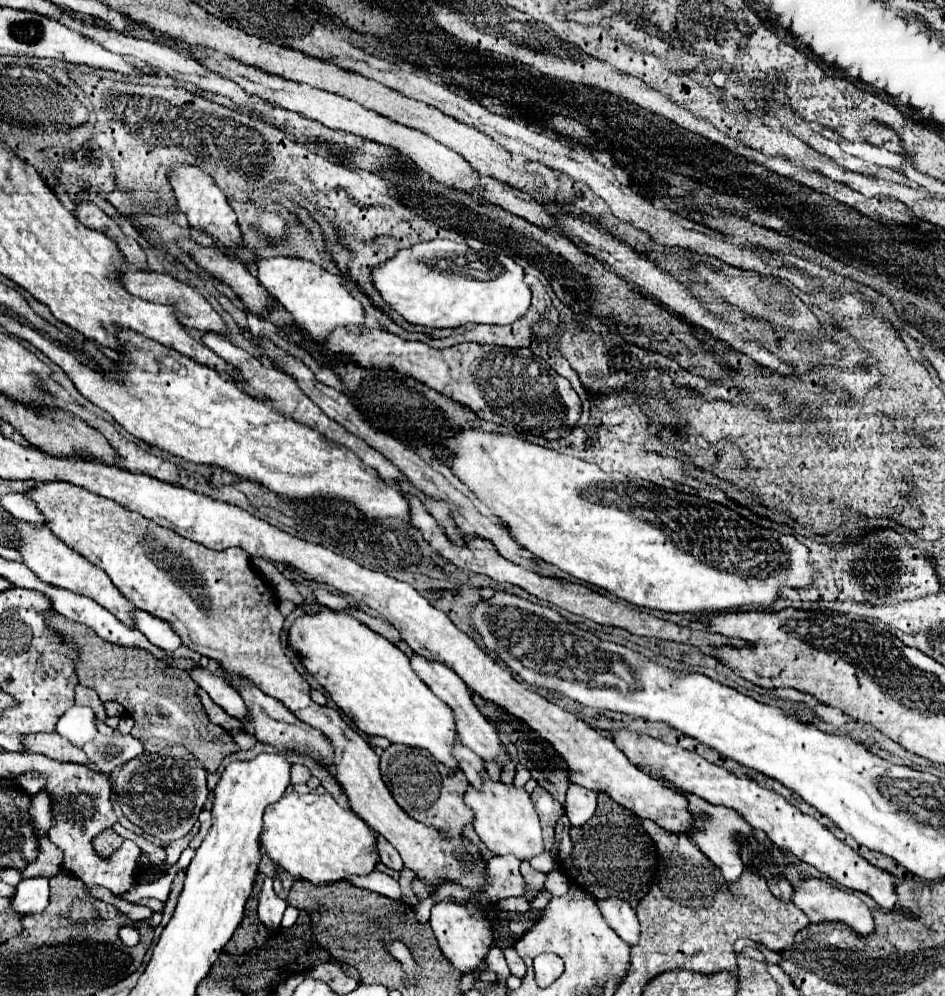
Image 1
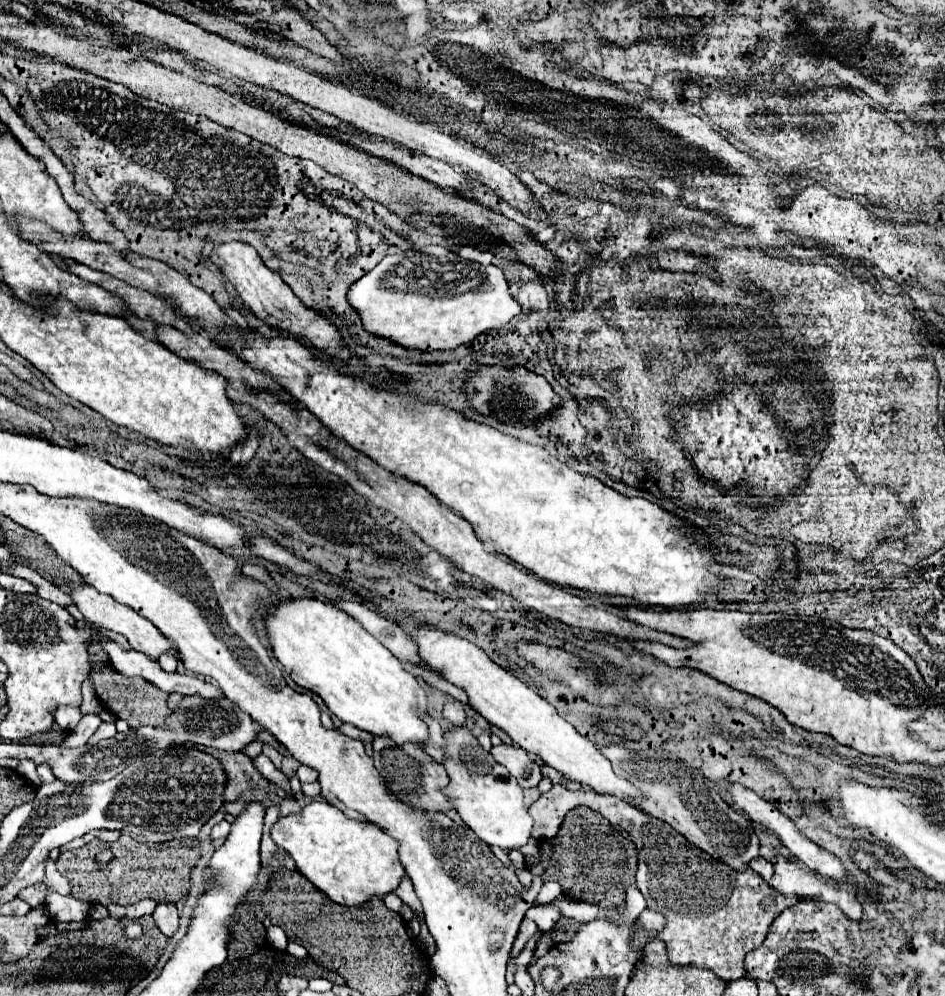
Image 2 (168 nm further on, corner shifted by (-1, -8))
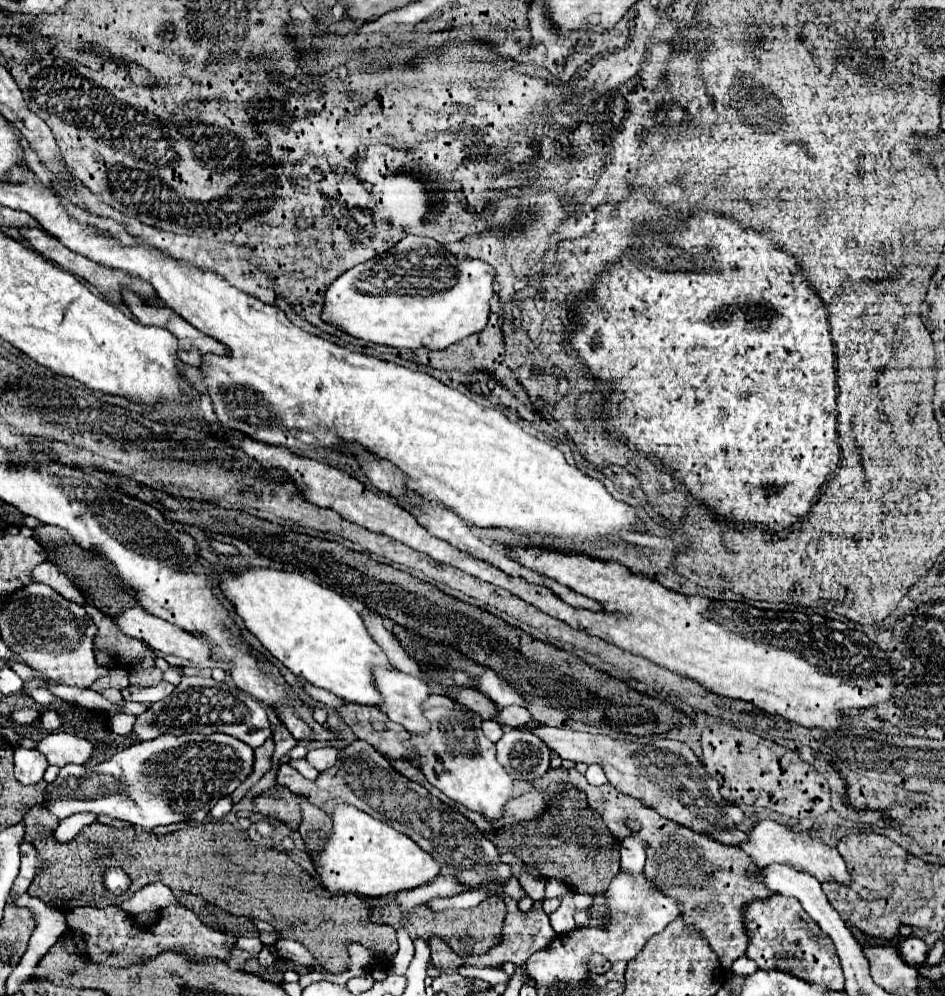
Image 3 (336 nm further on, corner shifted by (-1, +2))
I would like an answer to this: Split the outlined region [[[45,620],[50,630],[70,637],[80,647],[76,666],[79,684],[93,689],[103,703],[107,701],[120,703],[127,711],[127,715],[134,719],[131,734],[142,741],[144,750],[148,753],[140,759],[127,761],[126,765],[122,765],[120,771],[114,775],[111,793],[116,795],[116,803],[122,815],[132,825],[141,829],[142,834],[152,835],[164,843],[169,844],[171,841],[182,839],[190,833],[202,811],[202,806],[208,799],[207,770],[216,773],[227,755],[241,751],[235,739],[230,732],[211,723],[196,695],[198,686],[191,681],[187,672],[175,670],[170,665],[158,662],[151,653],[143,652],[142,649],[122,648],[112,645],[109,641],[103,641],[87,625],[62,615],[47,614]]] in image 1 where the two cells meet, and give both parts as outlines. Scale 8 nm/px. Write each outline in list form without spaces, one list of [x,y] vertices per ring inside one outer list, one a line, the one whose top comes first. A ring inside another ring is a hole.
[[[47,614],[45,620],[50,630],[70,637],[80,647],[76,666],[79,684],[93,689],[103,703],[116,701],[124,707],[127,715],[134,719],[131,734],[142,741],[148,754],[166,747],[182,746],[199,759],[204,769],[216,773],[227,755],[241,751],[230,732],[211,723],[196,695],[198,686],[187,672],[158,662],[142,649],[122,648],[103,641],[87,625],[62,615]]]
[[[171,746],[149,753],[140,759],[131,759],[126,765],[120,767],[120,771],[114,775],[111,793],[116,795],[116,803],[132,825],[142,830],[142,834],[152,835],[164,843],[171,843],[177,839],[182,839],[190,833],[192,826],[197,822],[202,811],[202,806],[208,799],[208,787],[206,782],[207,769],[201,765],[199,759],[194,757],[189,749],[182,746]]]

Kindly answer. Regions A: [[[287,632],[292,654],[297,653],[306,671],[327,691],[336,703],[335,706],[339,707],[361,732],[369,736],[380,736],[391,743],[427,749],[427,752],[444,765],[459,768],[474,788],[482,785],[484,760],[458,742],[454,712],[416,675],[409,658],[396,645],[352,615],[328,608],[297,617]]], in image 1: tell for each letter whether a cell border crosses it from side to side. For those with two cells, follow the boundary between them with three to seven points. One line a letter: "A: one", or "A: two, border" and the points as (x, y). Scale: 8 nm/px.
A: two, border (457, 742), (450, 748), (450, 751), (458, 767)

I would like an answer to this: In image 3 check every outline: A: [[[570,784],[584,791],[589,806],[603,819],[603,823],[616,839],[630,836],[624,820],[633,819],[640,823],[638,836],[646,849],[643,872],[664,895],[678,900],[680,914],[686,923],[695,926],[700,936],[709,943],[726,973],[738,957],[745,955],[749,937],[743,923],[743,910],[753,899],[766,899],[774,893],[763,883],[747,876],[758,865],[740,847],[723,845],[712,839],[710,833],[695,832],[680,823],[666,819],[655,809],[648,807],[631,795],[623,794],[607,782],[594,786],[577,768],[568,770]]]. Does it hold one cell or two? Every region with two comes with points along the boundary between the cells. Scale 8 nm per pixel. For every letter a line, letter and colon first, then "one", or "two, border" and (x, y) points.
A: one

